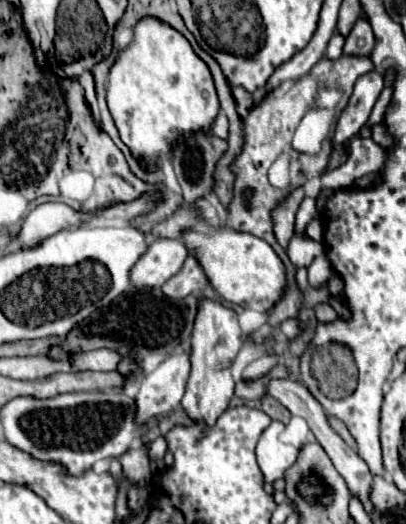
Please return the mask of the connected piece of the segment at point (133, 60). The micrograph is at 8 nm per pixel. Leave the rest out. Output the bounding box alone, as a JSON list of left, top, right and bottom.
[107,19,219,165]

